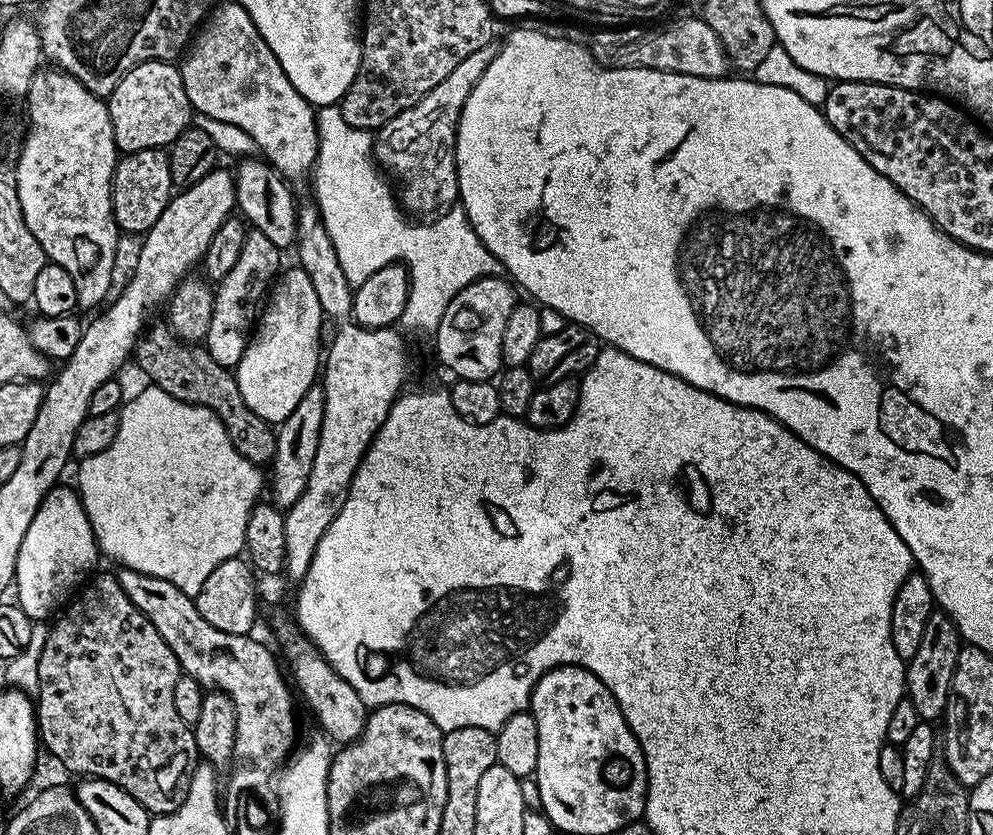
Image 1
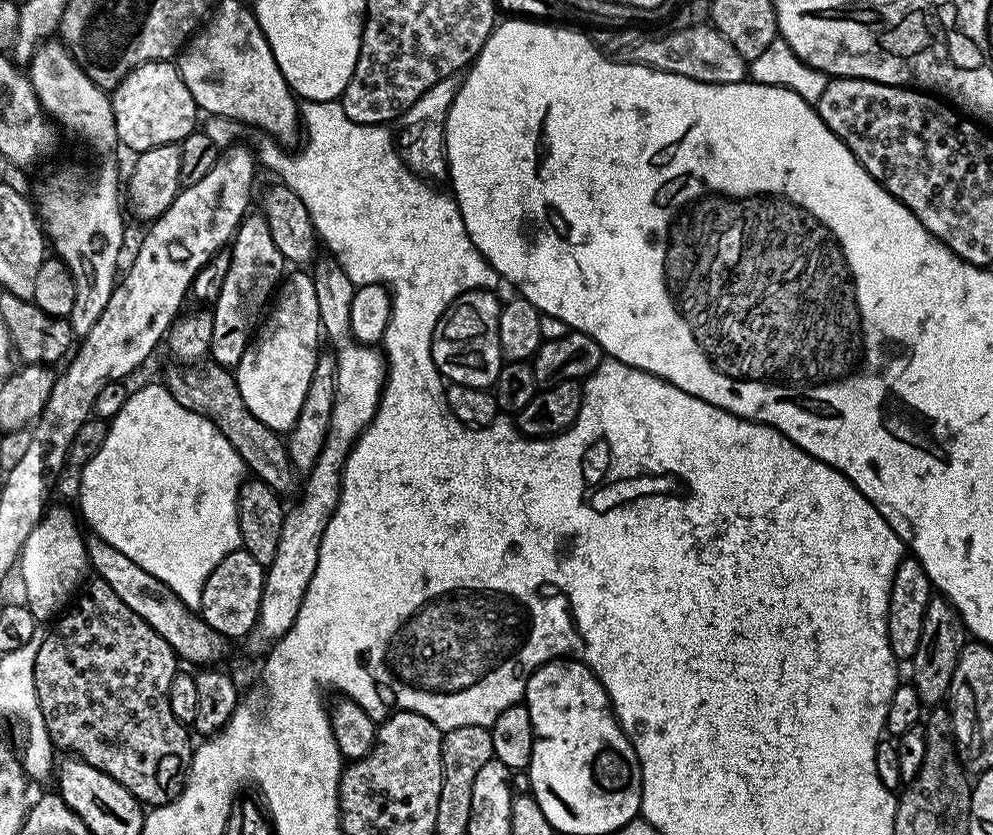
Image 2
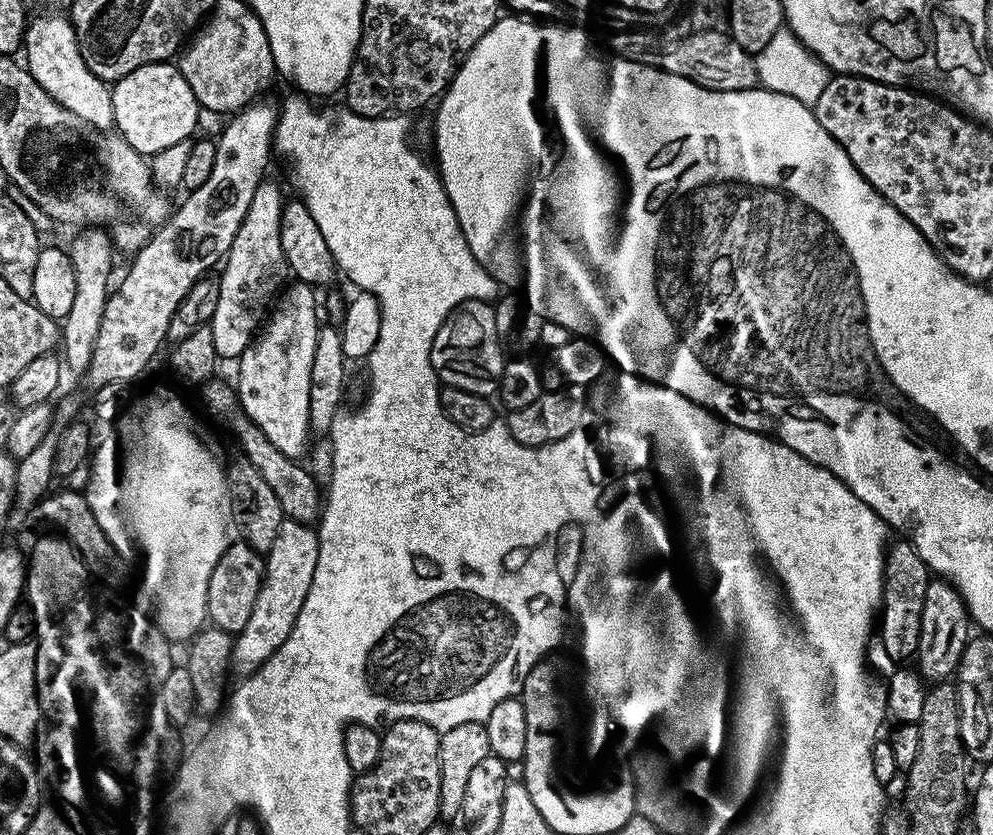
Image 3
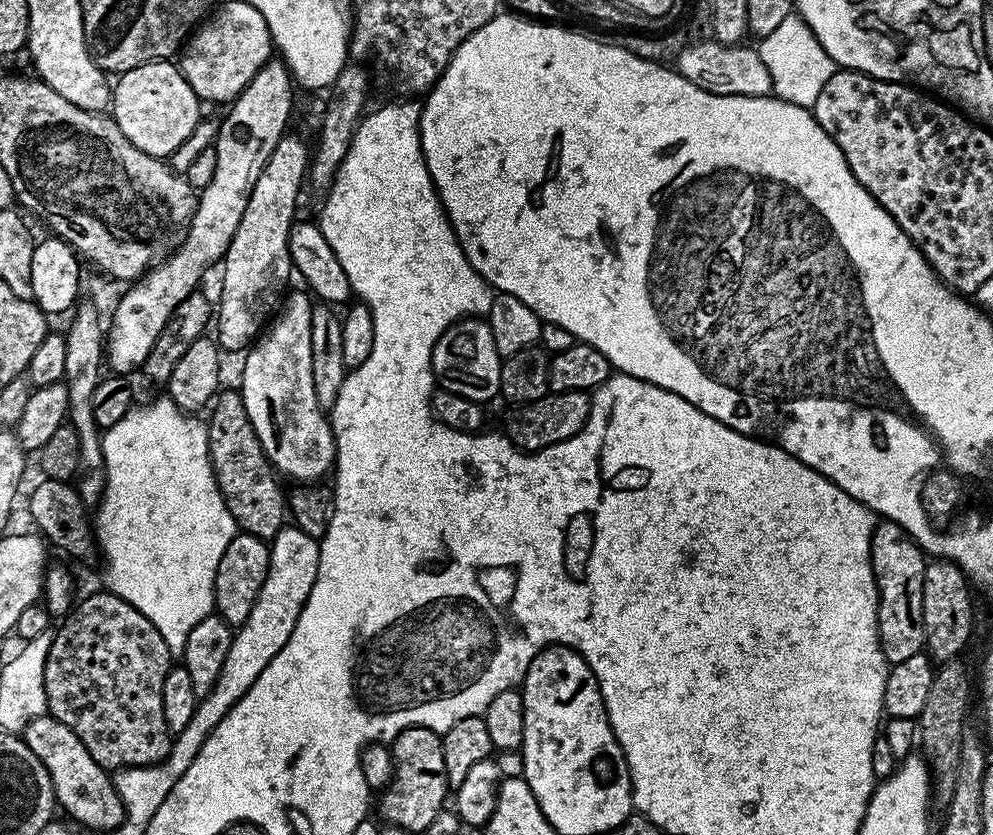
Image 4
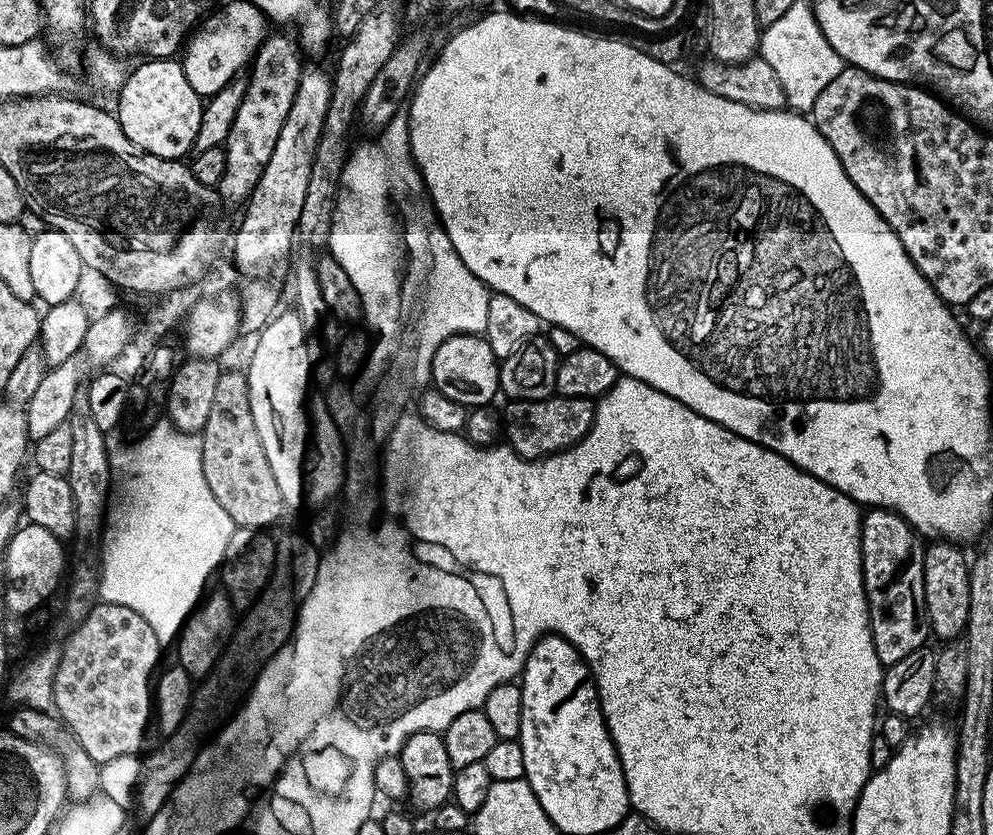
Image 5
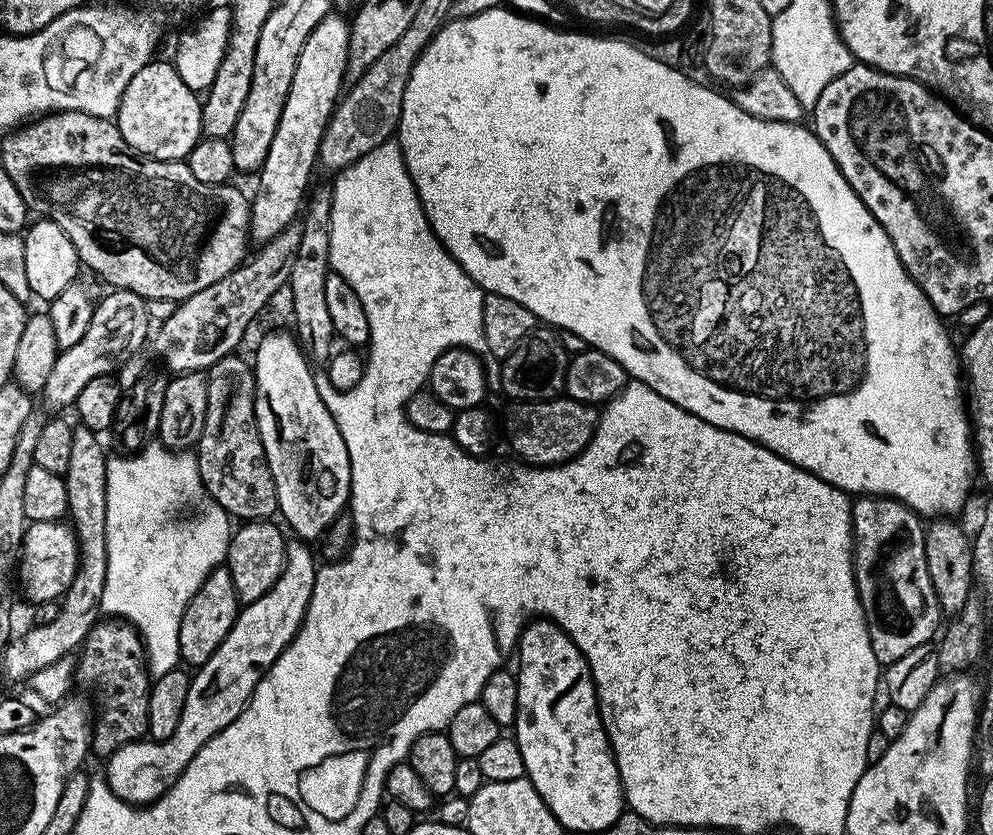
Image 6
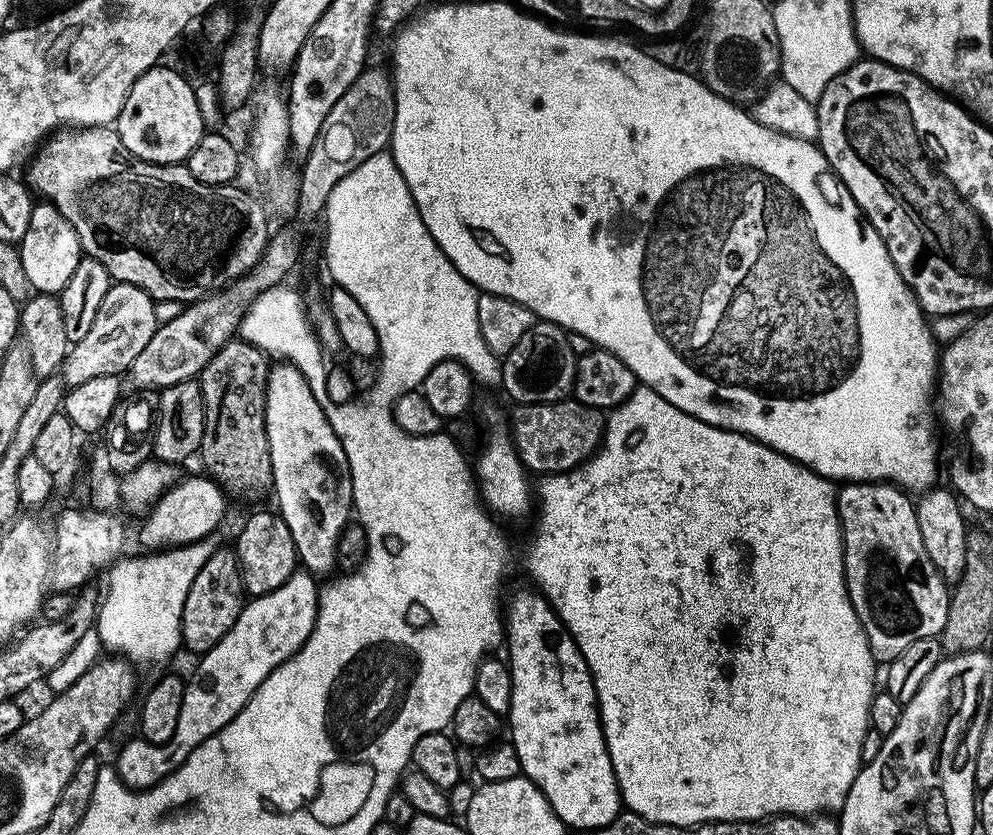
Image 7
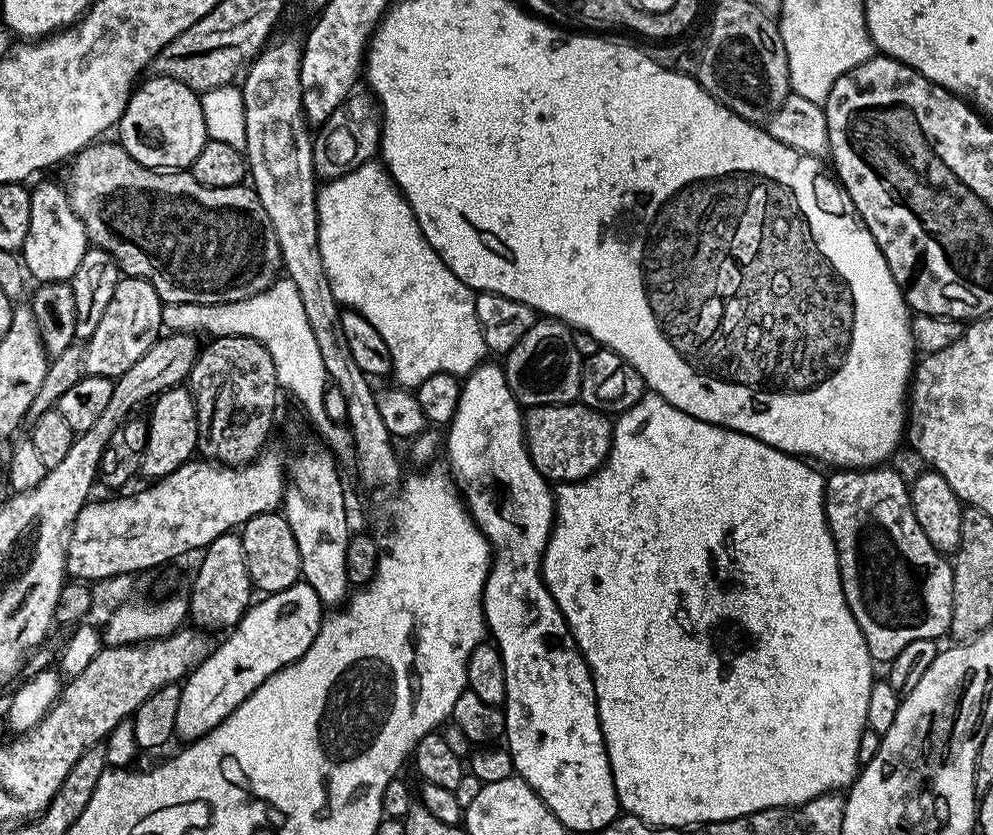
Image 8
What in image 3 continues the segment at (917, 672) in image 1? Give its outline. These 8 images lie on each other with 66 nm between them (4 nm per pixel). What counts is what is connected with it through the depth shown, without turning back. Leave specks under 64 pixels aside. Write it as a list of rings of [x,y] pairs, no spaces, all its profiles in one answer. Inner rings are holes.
[[[943,578],[929,579],[926,586],[926,598],[922,602],[922,634],[918,638],[918,650],[914,657],[915,667],[929,685],[948,682],[956,675],[956,667],[960,664],[962,650],[966,650],[970,639],[970,617],[968,603],[958,594],[958,590]]]

